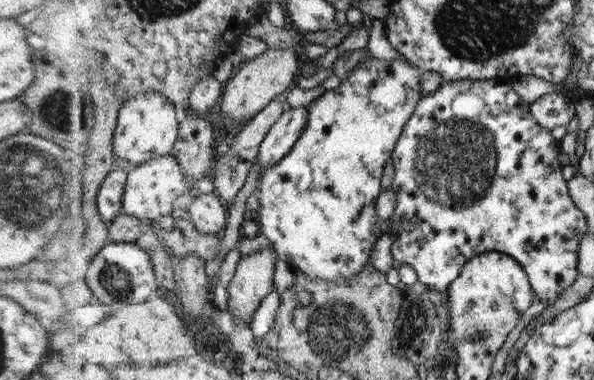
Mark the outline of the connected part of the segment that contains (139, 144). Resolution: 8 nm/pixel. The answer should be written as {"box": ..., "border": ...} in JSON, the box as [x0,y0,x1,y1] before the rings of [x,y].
{"box":[114,92,181,166],"border":[[[144,92],[125,102],[114,140],[116,156],[139,166],[148,160],[174,154],[181,128],[177,109],[175,103],[160,92]]]}

